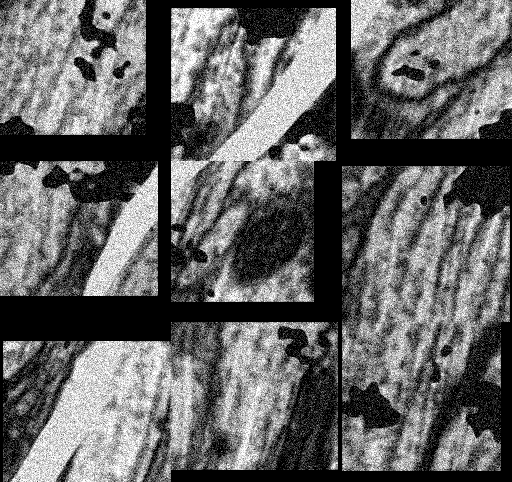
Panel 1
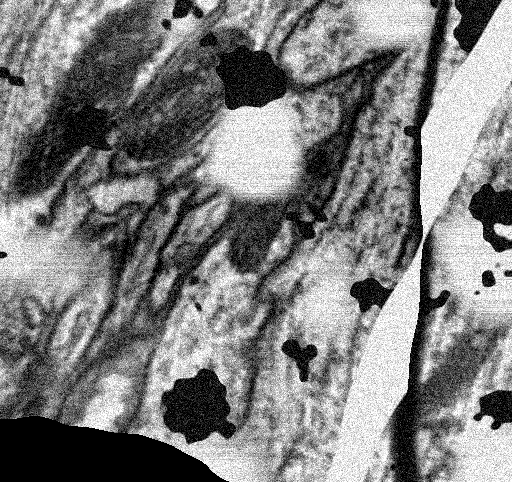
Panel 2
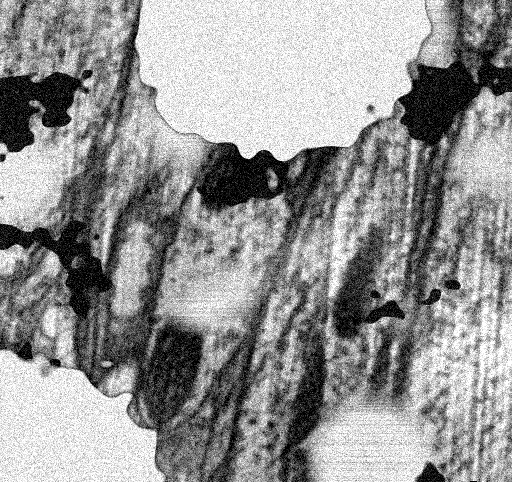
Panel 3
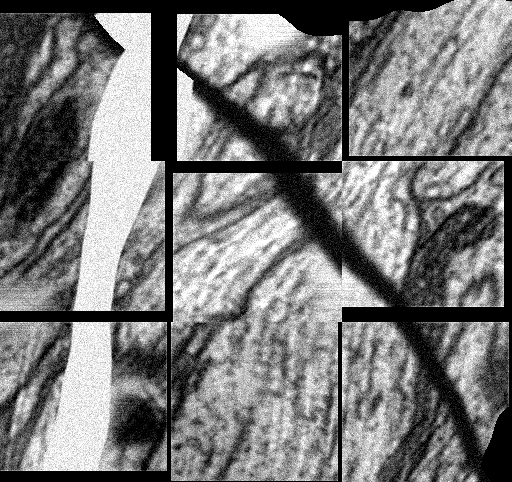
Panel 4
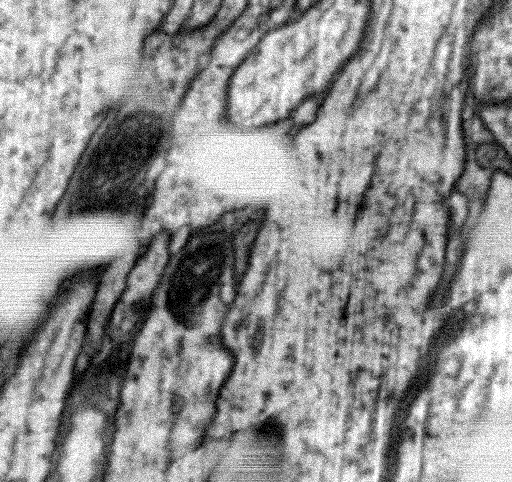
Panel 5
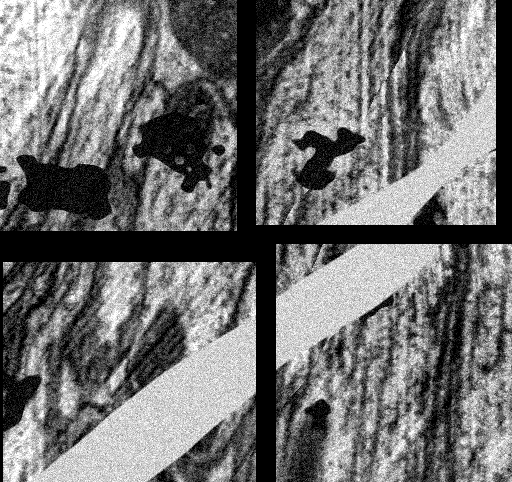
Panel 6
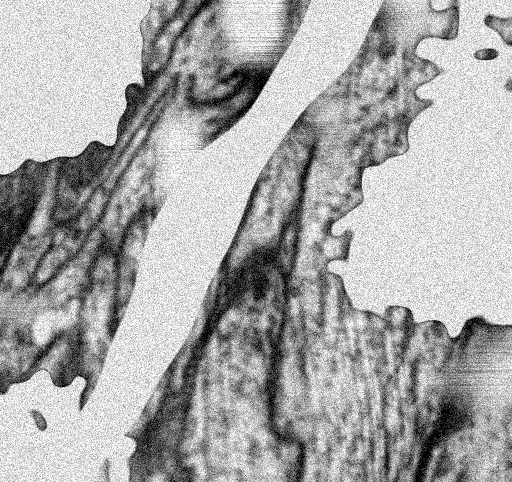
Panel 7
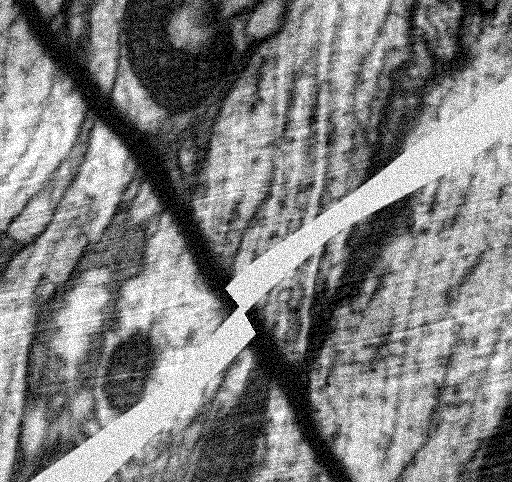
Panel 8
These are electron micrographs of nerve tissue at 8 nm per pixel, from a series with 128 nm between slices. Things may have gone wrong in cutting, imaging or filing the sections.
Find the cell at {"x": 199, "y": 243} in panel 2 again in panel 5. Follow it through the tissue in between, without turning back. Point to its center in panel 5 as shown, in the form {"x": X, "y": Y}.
{"x": 136, "y": 298}

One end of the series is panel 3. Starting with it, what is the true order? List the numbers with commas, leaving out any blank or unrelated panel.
3, 6, 8, 1, 5, 2, 7, 4

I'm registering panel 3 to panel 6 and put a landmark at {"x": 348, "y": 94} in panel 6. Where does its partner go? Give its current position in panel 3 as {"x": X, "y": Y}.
{"x": 379, "y": 180}

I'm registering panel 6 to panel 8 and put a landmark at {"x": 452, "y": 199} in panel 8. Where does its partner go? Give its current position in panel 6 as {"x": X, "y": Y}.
{"x": 475, "y": 84}

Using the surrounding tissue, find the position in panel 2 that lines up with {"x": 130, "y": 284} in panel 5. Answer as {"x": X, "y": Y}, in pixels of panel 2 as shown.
{"x": 193, "y": 211}

